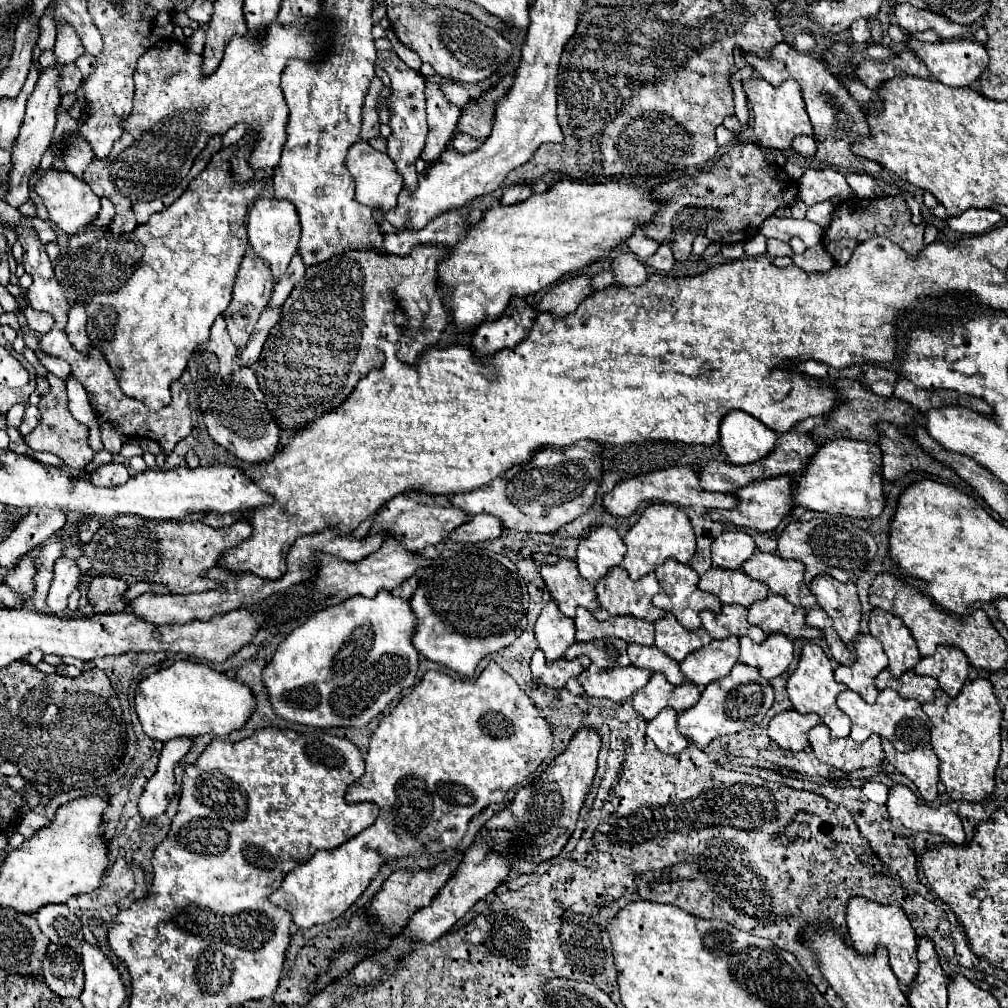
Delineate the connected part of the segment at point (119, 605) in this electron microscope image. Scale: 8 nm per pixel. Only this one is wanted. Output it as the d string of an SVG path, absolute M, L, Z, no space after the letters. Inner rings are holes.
M101 574L101 576L95 576L91 580L87 596L91 598L91 602L95 604L95 608L99 612L109 612L109 610L119 610L121 612L125 608L125 602L119 600L119 596L125 590L127 590L127 582L125 580Z

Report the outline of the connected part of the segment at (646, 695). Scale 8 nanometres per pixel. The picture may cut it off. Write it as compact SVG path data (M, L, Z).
M651 674L647 686L633 694L633 708L647 722L653 720L663 708L675 708L677 714L683 714L695 702L699 702L699 688L691 682L681 686L671 686L663 674Z

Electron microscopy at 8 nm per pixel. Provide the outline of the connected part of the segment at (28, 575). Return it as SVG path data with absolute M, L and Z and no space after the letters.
M41 546L33 548L31 552L27 552L13 570L9 570L9 574L3 578L5 584L9 584L21 598L31 598L33 592L35 592L35 584L33 584L33 578L37 574L37 568L35 568L35 562L39 558L39 552L41 552Z

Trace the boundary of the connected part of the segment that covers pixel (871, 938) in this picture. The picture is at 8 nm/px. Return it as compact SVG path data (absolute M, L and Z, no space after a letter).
M851 898L847 904L847 926L849 926L849 936L853 942L853 948L863 954L863 956L871 956L877 946L885 946L889 952L889 962L891 968L895 972L895 976L899 978L903 988L909 988L919 972L919 962L917 962L917 934L909 922L909 918L905 916L905 912L897 906L883 906L877 904L873 900L867 898Z

